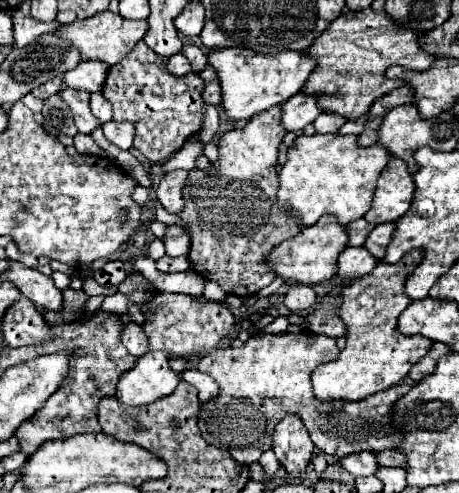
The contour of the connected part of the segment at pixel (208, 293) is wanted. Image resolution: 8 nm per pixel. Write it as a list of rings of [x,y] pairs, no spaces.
[[[204,278],[204,298],[208,298],[208,300],[224,300],[224,296],[226,296],[224,290],[216,282]]]

